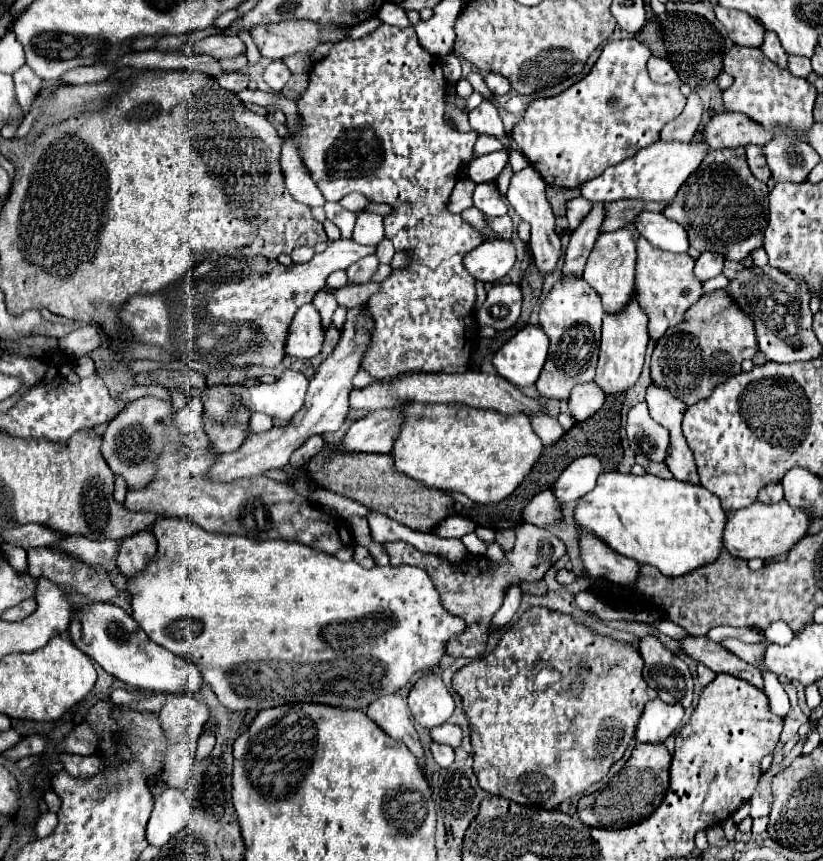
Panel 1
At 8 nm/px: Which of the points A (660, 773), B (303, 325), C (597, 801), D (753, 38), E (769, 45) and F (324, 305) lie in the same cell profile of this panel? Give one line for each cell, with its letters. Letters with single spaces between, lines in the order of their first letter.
A C
B
D
E
F

